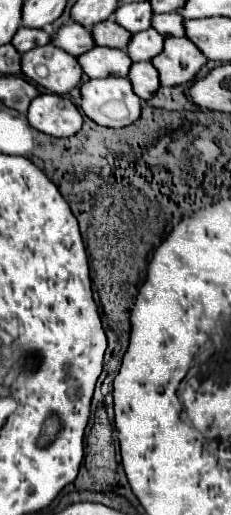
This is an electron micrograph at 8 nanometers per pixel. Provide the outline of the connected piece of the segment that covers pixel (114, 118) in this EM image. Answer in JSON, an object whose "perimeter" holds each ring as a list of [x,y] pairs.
{"perimeter":[[[108,77],[108,79],[90,79],[82,85],[82,111],[98,125],[104,127],[126,127],[140,117],[142,99],[134,93],[128,77]]]}

